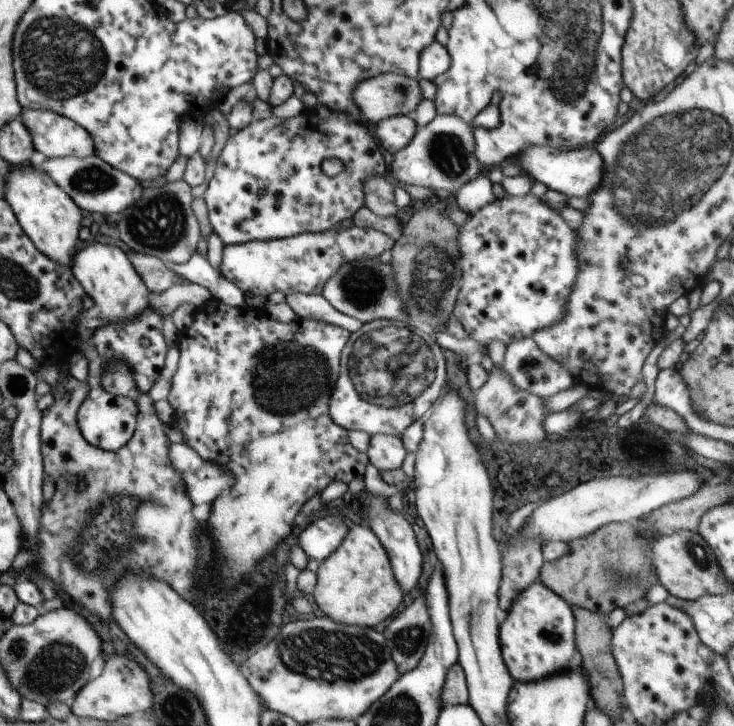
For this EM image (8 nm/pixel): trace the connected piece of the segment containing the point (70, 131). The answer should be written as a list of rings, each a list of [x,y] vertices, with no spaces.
[[[23,109],[20,120],[28,128],[34,148],[48,159],[76,156],[88,158],[95,154],[95,142],[83,126],[56,114],[56,111]]]

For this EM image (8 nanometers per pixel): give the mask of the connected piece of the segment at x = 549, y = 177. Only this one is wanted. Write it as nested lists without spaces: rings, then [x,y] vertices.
[[[528,146],[517,156],[521,170],[535,182],[542,182],[548,189],[562,192],[568,197],[587,199],[600,188],[603,181],[604,162],[594,146],[568,150],[549,146]]]

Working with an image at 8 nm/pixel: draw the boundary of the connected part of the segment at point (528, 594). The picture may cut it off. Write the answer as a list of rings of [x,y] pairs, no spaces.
[[[533,582],[520,596],[512,602],[507,617],[499,627],[500,648],[504,664],[512,674],[515,682],[538,682],[552,674],[560,674],[564,670],[580,670],[581,654],[577,652],[575,642],[575,618],[571,606],[556,592],[552,592],[542,582]]]

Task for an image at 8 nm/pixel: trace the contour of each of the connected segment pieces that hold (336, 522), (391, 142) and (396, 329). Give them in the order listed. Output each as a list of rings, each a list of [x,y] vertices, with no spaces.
[[[327,515],[303,530],[298,536],[299,545],[309,558],[321,563],[342,544],[348,530],[350,526],[346,517]]]
[[[398,115],[383,119],[372,130],[376,141],[389,158],[412,142],[416,127],[412,115]]]
[[[376,319],[363,324],[360,330],[351,333],[341,352],[340,376],[328,404],[330,418],[347,431],[362,430],[370,437],[375,434],[400,437],[407,426],[428,412],[437,398],[444,396],[447,386],[444,351],[434,340],[434,333],[427,333],[408,322]]]

